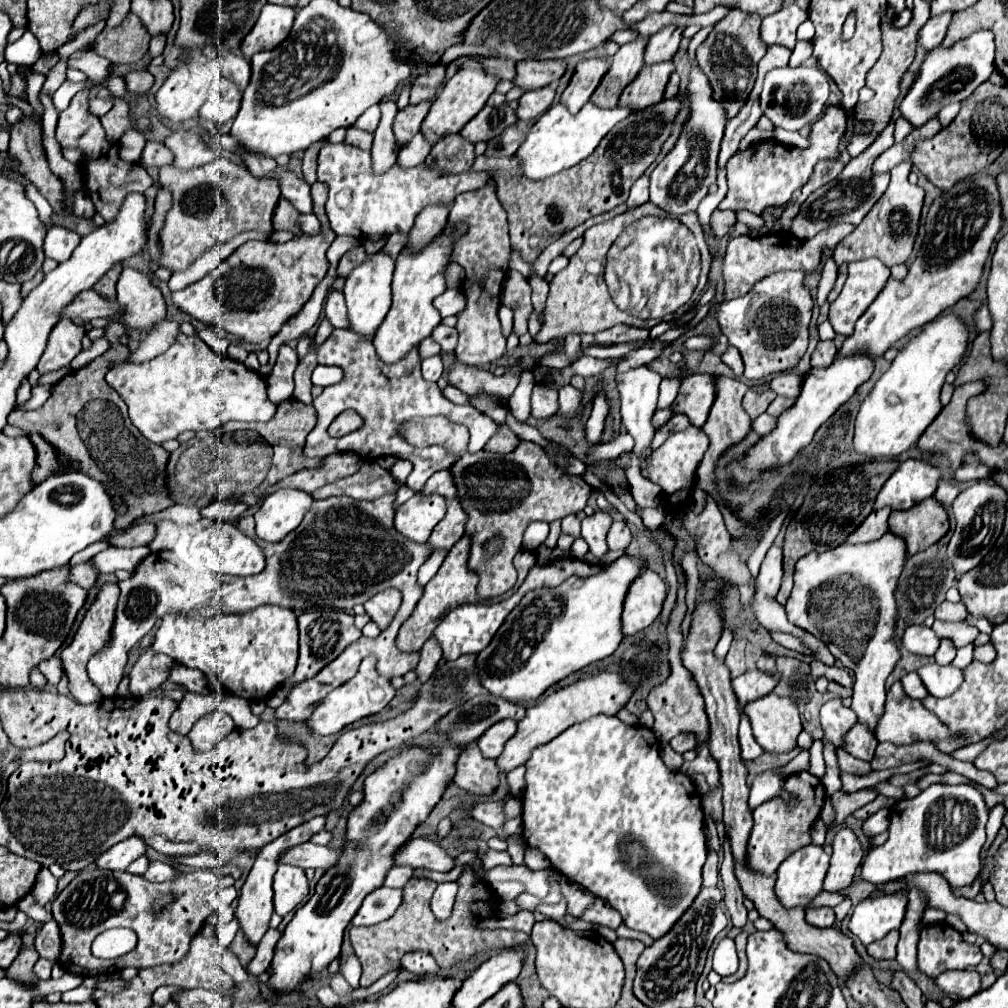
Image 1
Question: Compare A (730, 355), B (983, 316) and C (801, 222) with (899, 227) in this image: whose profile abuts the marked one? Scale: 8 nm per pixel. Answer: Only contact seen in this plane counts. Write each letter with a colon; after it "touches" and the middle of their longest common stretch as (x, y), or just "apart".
A: apart
B: apart
C: touches (877, 199)

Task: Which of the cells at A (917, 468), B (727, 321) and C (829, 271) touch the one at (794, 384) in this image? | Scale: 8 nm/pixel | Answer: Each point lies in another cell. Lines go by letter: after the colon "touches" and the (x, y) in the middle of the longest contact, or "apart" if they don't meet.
A: apart
B: touches (781, 371)
C: apart

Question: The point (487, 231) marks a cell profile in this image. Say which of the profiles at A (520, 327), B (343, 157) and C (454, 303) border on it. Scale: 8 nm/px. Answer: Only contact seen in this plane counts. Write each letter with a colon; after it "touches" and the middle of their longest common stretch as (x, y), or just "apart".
A: touches (501, 286)
B: touches (468, 191)
C: touches (465, 301)

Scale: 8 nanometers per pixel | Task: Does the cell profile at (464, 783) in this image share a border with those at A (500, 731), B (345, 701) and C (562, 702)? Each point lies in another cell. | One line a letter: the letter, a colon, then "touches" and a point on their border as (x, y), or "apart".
A: touches (482, 754)
B: apart
C: touches (497, 766)

